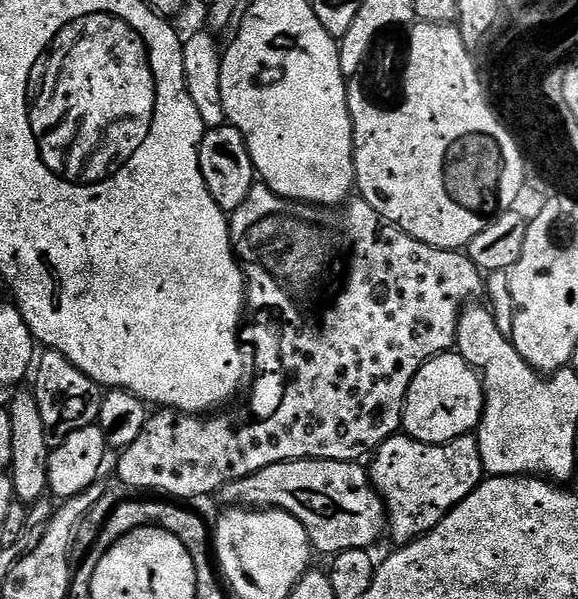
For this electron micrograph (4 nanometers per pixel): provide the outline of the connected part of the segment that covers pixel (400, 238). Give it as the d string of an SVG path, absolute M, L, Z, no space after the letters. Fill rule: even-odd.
M256 183L254 188L249 190L249 198L245 198L245 202L241 202L241 206L237 206L235 212L230 213L229 223L231 226L231 246L235 250L235 258L239 262L240 268L243 269L243 279L247 282L247 303L246 307L251 308L259 316L275 316L275 333L271 336L268 344L263 344L259 348L259 352L263 355L264 364L259 368L259 377L251 384L251 401L248 402L247 408L243 408L240 412L223 412L227 410L219 410L214 414L192 414L189 412L177 412L174 410L155 410L148 415L145 422L145 430L141 430L141 435L133 442L133 446L122 449L118 453L119 456L119 476L118 483L123 484L132 490L144 488L147 494L162 494L167 498L178 498L183 502L191 502L194 496L207 496L218 493L219 489L224 488L229 482L245 478L249 474L257 474L257 470L265 470L265 466L273 466L281 462L289 462L290 460L350 460L352 462L362 461L362 456L370 457L378 450L389 437L396 435L403 426L403 403L407 400L407 391L413 382L413 378L417 374L417 370L421 370L421 366L426 360L432 360L435 356L442 356L445 352L450 352L455 348L455 335L457 334L457 322L459 321L459 313L464 307L472 303L474 296L479 296L483 292L484 273L480 272L479 267L471 260L471 257L459 250L449 248L434 248L425 242L421 242L417 238L413 238L409 234L405 234L393 224L388 224L382 220L377 214L377 210L373 210L373 206L369 206L369 202L365 202L362 198L351 198L342 206L320 206L318 204L305 204L298 200L287 200L284 196L278 196L272 188L268 188L266 184Z

